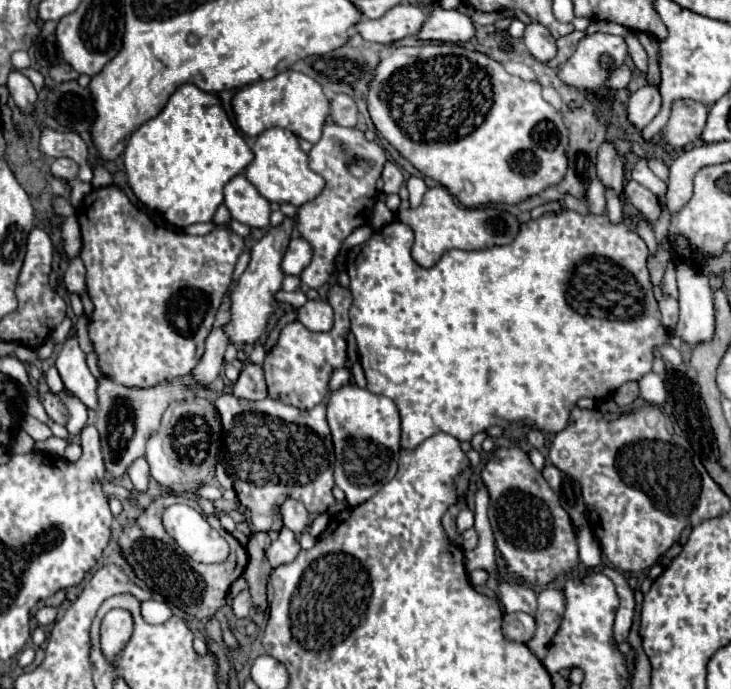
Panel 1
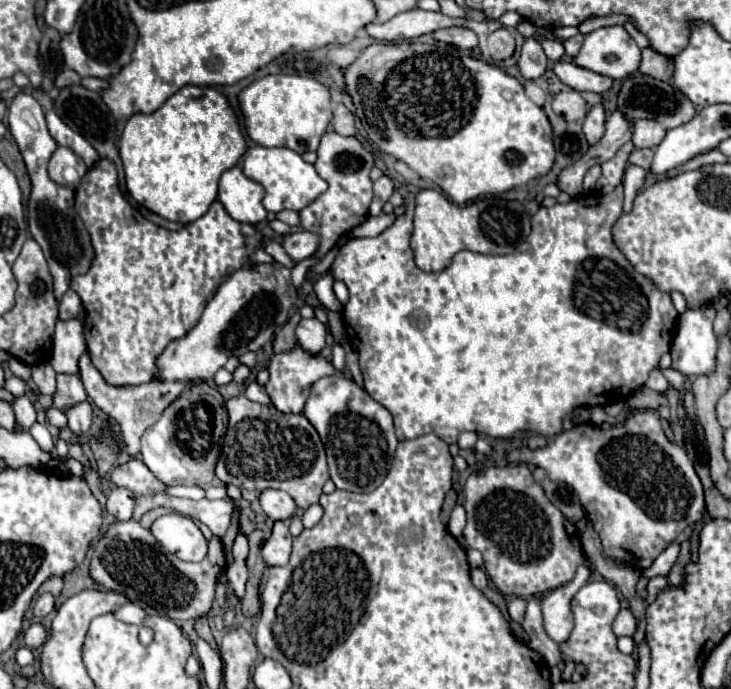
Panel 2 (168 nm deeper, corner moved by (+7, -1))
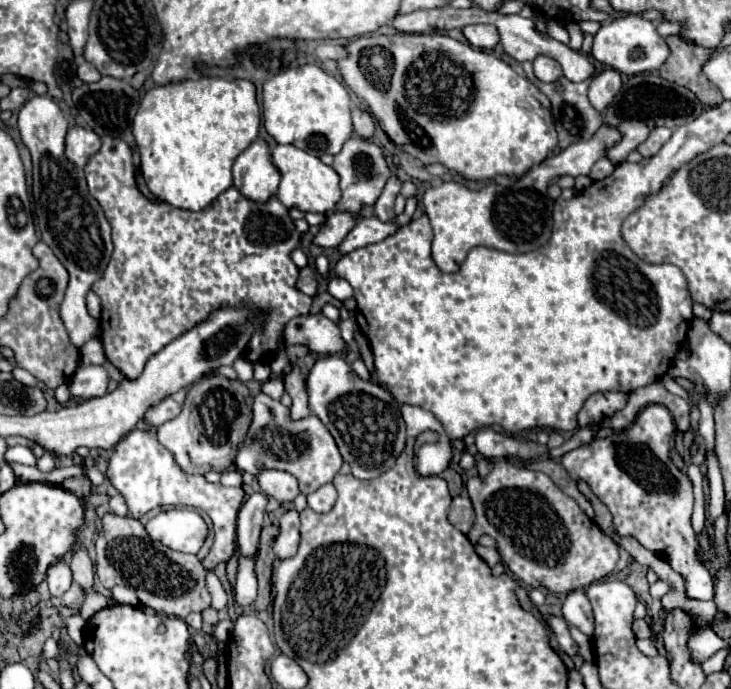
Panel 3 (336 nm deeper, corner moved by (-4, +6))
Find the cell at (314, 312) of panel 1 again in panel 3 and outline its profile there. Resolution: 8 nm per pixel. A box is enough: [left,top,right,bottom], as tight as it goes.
[284,314,346,354]

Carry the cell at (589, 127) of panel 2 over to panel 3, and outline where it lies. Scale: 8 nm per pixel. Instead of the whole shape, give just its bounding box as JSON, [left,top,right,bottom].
[588,68,622,112]

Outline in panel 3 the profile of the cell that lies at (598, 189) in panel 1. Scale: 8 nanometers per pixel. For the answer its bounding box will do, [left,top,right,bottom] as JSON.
[590,158,614,180]

